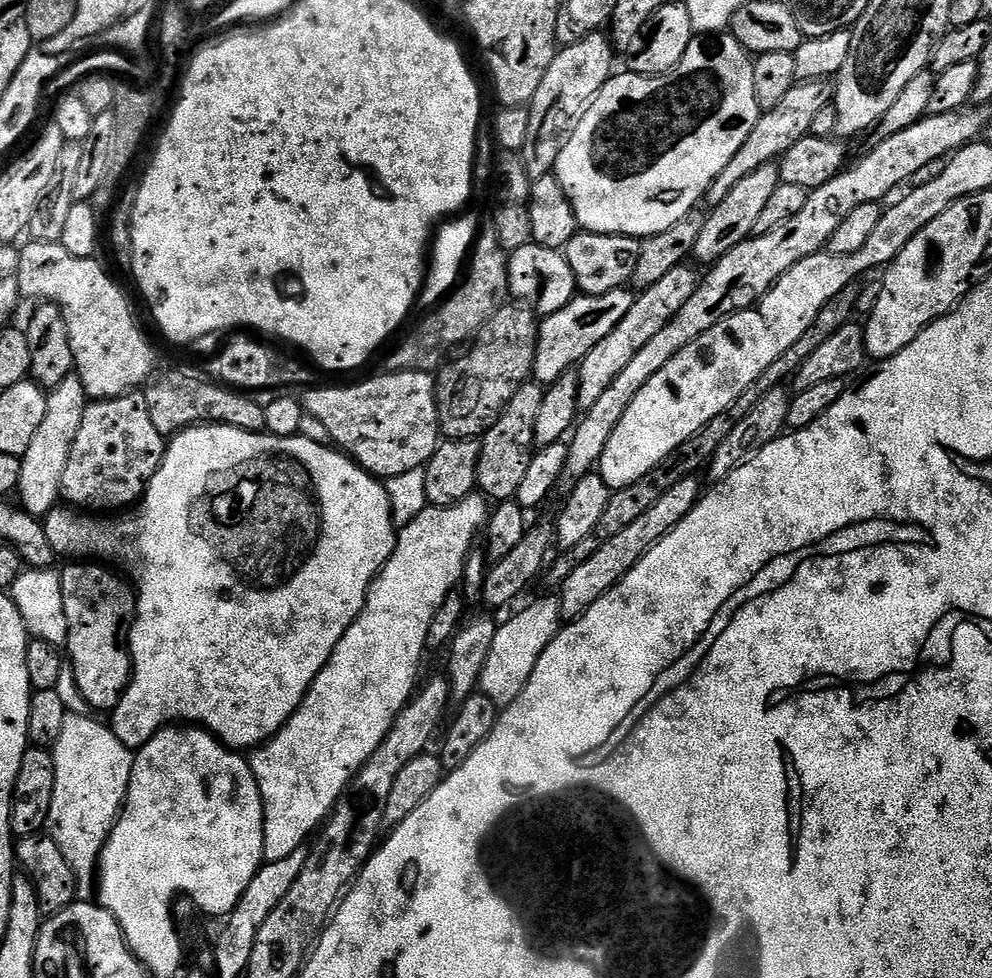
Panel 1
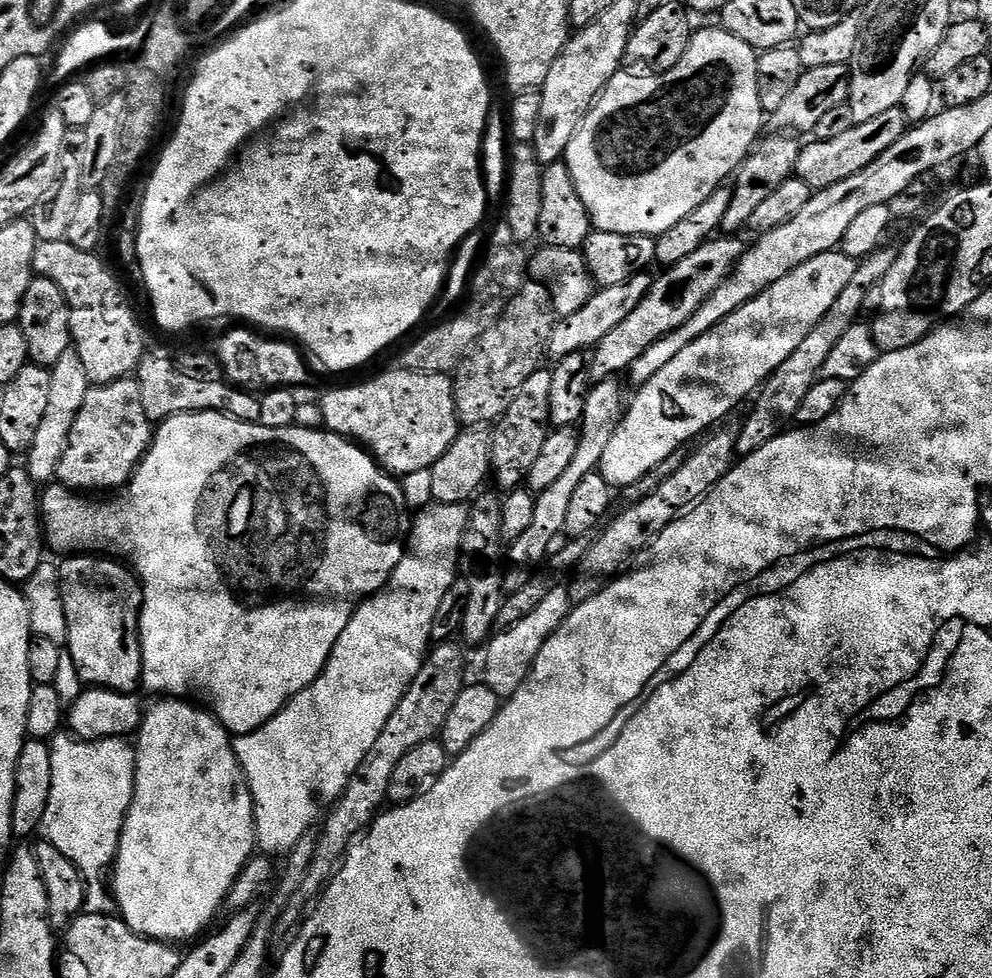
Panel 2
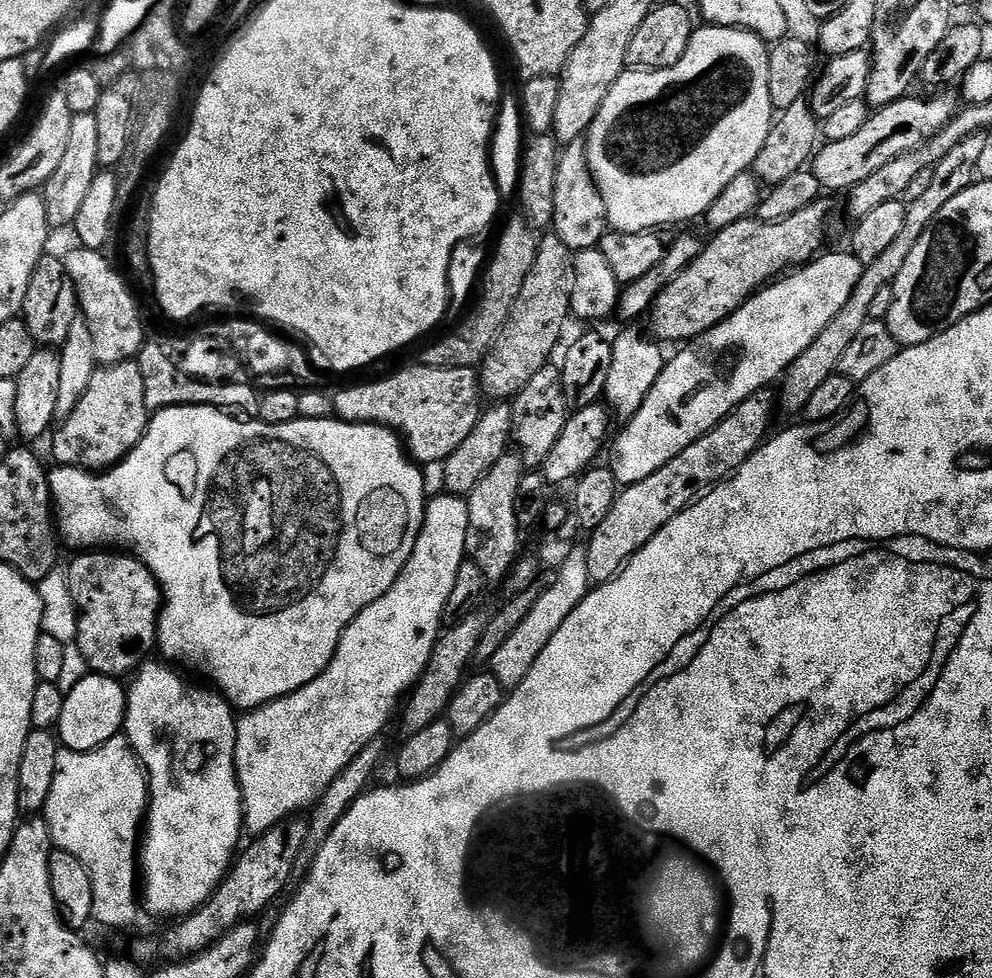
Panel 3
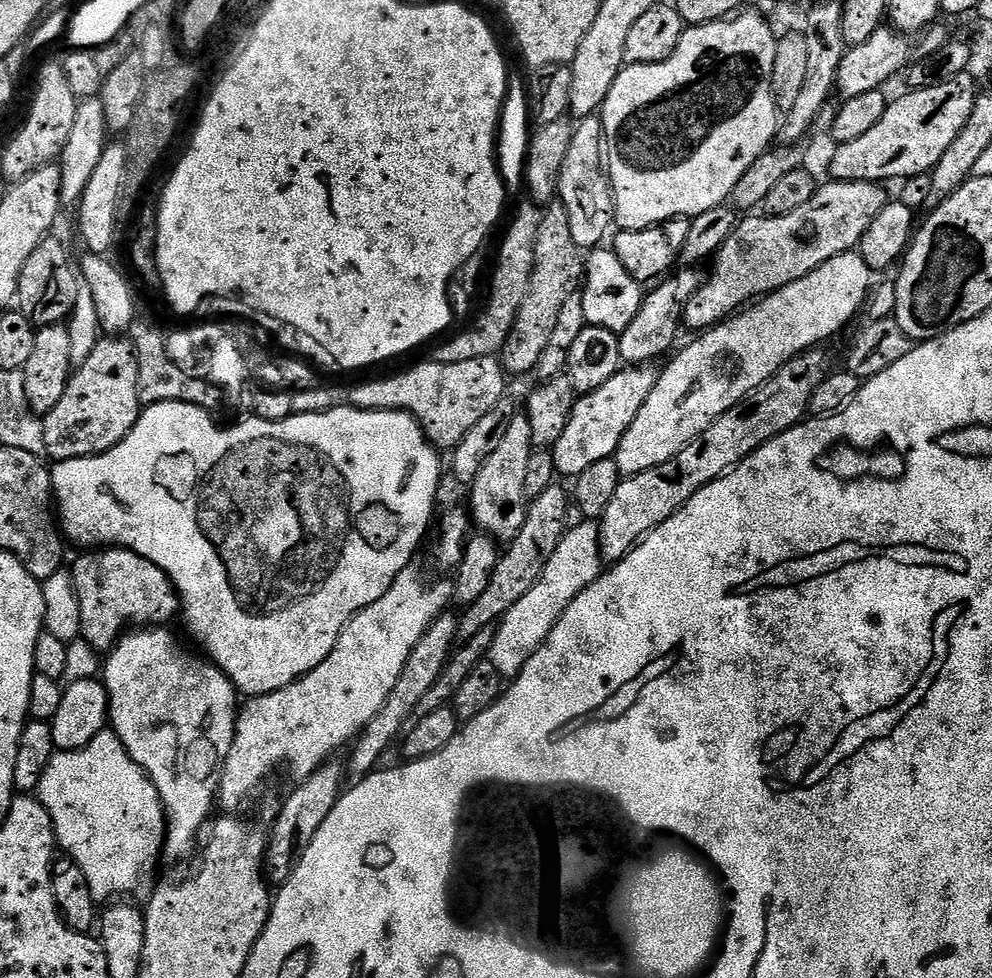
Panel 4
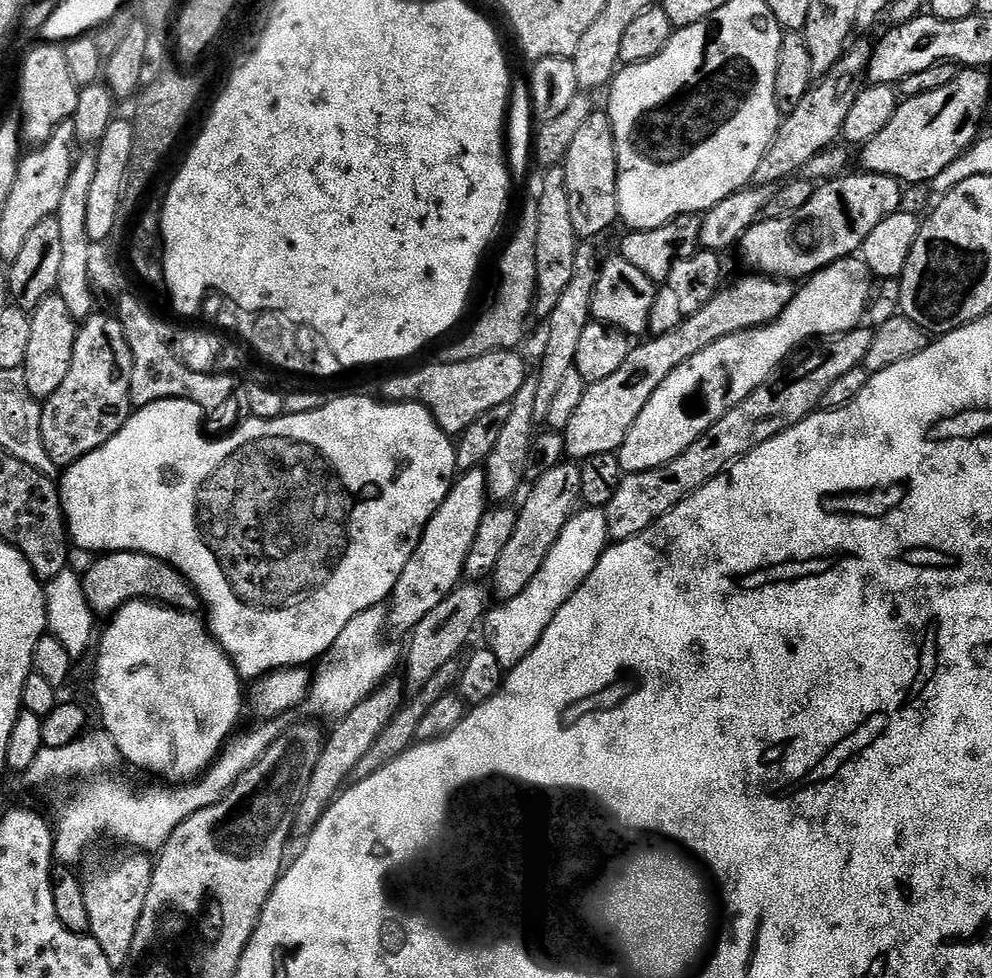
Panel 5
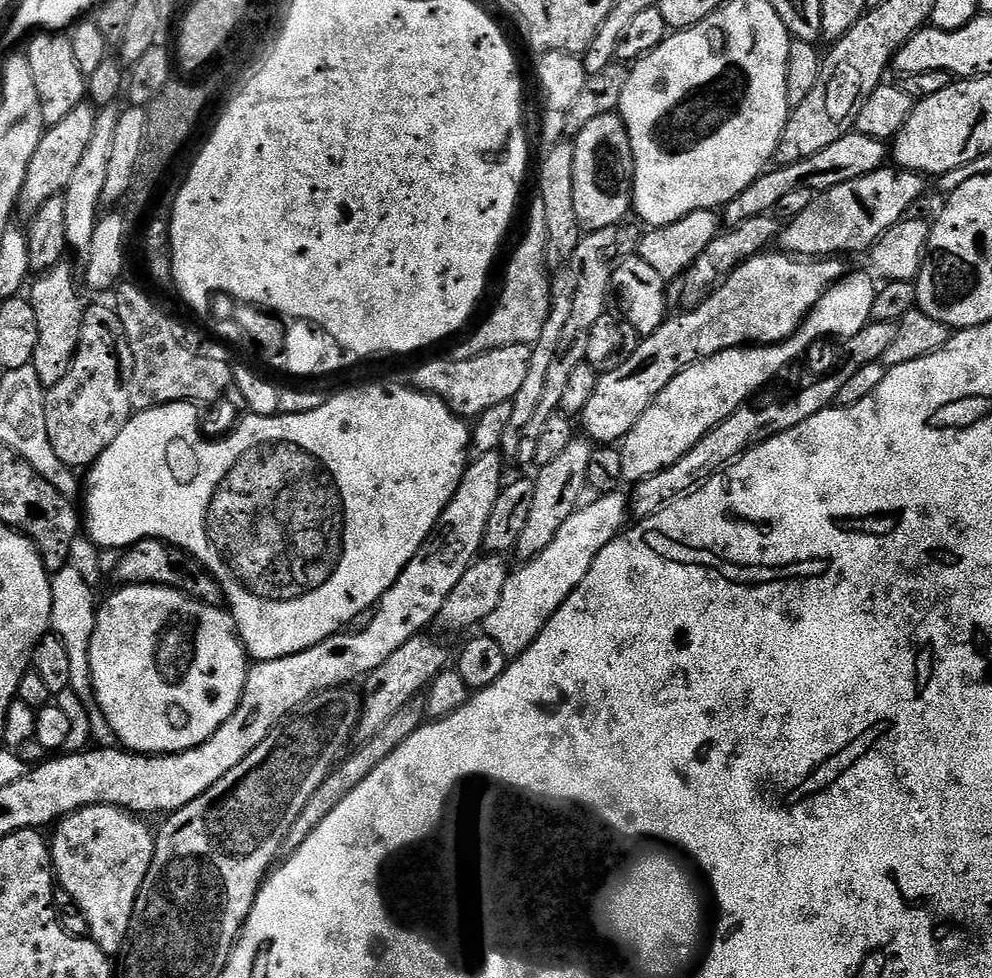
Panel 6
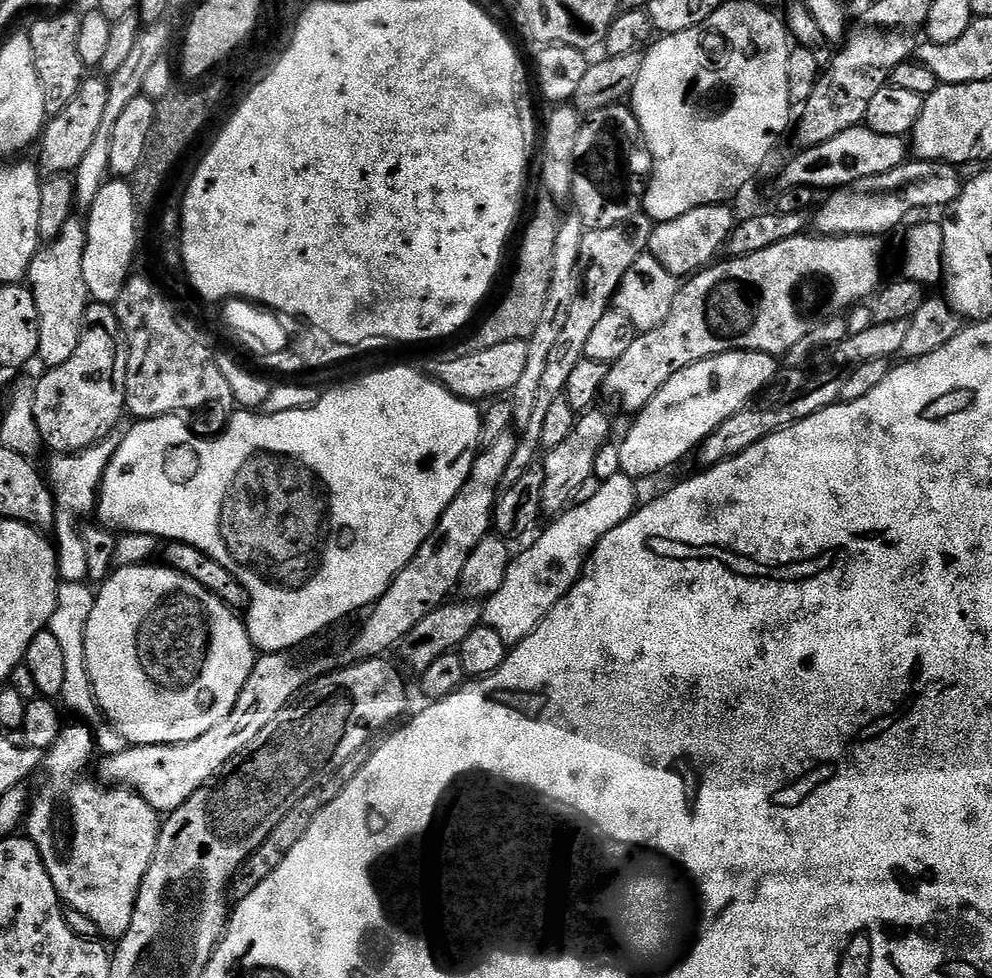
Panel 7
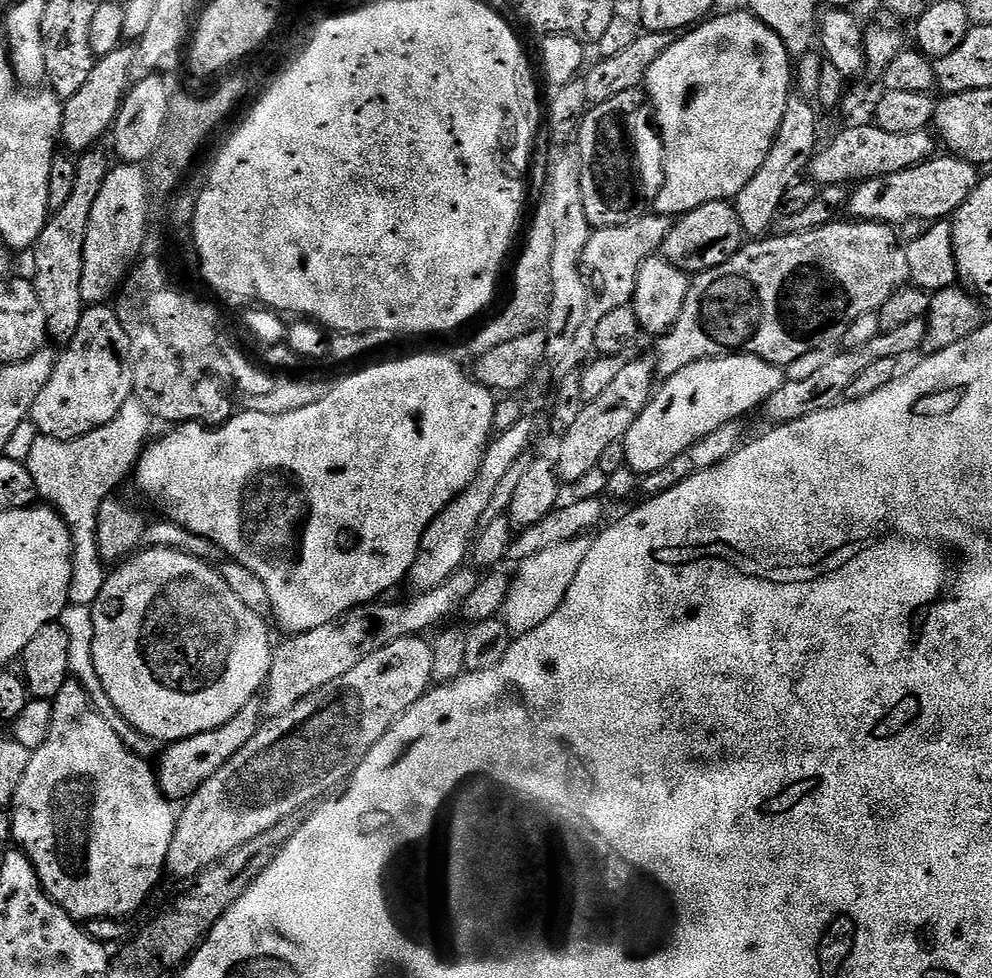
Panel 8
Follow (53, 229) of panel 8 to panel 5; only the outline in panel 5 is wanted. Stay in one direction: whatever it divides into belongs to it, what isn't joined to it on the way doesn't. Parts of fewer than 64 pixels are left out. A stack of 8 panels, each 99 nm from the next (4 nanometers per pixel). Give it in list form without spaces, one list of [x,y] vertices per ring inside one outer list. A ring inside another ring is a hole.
[[[59,294],[45,298],[37,308],[31,309],[32,321],[30,322],[30,346],[26,349],[26,362],[24,370],[26,386],[30,394],[39,402],[46,401],[62,381],[66,374],[70,374],[70,362],[74,358],[74,342],[78,331],[78,322],[74,314],[70,314],[69,307]]]

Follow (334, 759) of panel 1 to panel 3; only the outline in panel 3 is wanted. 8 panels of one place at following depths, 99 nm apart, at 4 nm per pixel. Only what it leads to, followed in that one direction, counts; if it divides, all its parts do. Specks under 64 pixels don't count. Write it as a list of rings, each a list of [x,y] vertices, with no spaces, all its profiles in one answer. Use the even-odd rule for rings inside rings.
[[[444,461],[430,462],[422,468],[422,486],[425,497],[431,498],[424,506],[424,524],[420,527],[414,550],[406,566],[398,574],[394,586],[370,606],[366,606],[346,626],[328,668],[314,682],[298,691],[270,700],[260,708],[245,711],[236,721],[236,778],[240,784],[244,804],[244,827],[249,837],[261,836],[283,820],[295,817],[305,808],[311,809],[320,795],[346,770],[346,766],[372,740],[381,735],[392,711],[397,711],[402,697],[415,685],[430,662],[430,654],[440,638],[442,610],[458,566],[466,559],[464,543],[468,529],[468,501],[463,496],[441,494],[446,486]]]

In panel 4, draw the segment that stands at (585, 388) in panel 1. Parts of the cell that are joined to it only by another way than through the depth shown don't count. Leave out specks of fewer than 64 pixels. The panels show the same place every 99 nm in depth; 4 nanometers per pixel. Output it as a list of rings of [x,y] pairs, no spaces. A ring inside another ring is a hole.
[[[832,180],[827,183],[821,183],[816,189],[814,198],[810,198],[806,206],[794,210],[794,214],[785,216],[748,214],[737,223],[730,238],[726,238],[726,242],[716,251],[710,264],[712,273],[710,271],[707,273],[704,285],[688,303],[683,305],[682,324],[685,329],[693,328],[693,333],[699,334],[712,328],[741,311],[749,302],[763,298],[770,292],[776,292],[782,286],[790,286],[790,282],[798,282],[798,278],[806,278],[806,274],[822,266],[822,262],[843,252],[851,252],[859,245],[862,234],[866,234],[870,222],[874,222],[874,218],[878,218],[878,214],[882,214],[884,207],[890,203],[890,196],[887,196],[880,189],[883,187],[876,182],[867,184]]]

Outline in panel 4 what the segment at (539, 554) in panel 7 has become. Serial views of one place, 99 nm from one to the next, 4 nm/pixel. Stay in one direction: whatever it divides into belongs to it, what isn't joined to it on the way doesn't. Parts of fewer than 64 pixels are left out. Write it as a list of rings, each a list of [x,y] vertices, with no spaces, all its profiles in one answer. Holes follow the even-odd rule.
[[[581,519],[579,523],[573,523],[565,531],[563,538],[558,542],[558,550],[550,554],[550,562],[546,562],[546,570],[542,570],[542,578],[538,578],[538,582],[534,582],[534,587],[519,602],[514,602],[514,606],[510,606],[508,613],[495,625],[494,642],[486,659],[494,666],[494,670],[498,670],[500,676],[515,678],[524,669],[526,662],[530,662],[530,658],[544,645],[546,638],[550,638],[550,630],[558,626],[558,618],[566,614],[570,602],[574,602],[574,598],[578,598],[578,594],[582,594],[582,590],[586,590],[586,586],[590,586],[600,576],[602,561],[599,523],[586,519]]]

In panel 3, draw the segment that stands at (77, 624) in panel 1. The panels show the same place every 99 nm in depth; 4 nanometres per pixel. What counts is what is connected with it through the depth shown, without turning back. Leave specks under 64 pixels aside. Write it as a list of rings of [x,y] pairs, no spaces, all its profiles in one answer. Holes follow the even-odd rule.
[[[84,550],[72,560],[72,565],[66,568],[66,575],[68,577],[68,585],[70,586],[70,598],[74,598],[74,606],[78,612],[78,634],[74,641],[74,648],[80,651],[82,659],[88,663],[88,668],[92,672],[97,672],[100,676],[124,676],[135,673],[136,669],[141,664],[145,663],[148,651],[157,647],[156,643],[156,625],[162,607],[162,597],[160,595],[160,583],[154,578],[154,574],[148,569],[143,562],[135,555],[125,554],[119,550]]]

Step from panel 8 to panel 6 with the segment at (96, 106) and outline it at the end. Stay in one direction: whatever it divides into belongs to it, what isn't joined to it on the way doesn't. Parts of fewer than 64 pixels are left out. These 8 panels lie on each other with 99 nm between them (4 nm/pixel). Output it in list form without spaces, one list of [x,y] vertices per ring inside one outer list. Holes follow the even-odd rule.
[[[91,103],[78,105],[62,122],[45,127],[42,142],[38,142],[38,150],[34,150],[34,158],[30,158],[30,170],[26,170],[26,182],[22,182],[22,194],[18,205],[19,215],[30,218],[42,206],[42,202],[50,202],[50,198],[61,195],[66,186],[70,186],[70,178],[78,167],[82,153],[94,134],[97,109]]]

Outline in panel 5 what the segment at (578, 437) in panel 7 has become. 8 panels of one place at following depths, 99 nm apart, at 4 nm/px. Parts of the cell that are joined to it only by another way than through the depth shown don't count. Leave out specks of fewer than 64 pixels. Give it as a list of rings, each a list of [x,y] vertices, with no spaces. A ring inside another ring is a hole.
[[[562,462],[554,466],[554,470],[542,474],[542,478],[538,478],[529,487],[532,489],[529,490],[524,505],[519,505],[518,508],[518,526],[514,526],[514,535],[502,549],[498,566],[494,566],[490,577],[490,592],[497,601],[503,602],[522,594],[522,590],[526,590],[526,586],[530,586],[530,581],[538,575],[538,570],[542,570],[542,562],[546,562],[546,554],[550,554],[554,542],[558,542],[562,526],[566,526],[581,503],[581,486],[580,464]]]

